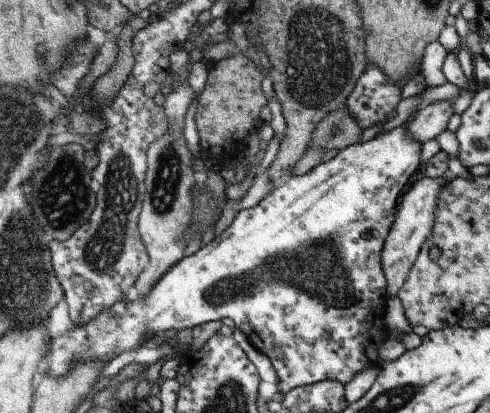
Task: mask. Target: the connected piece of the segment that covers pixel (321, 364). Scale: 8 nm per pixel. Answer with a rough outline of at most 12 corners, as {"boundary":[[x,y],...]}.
{"boundary":[[407,121],[278,183],[48,343],[39,375],[229,318],[277,392],[377,369]]}

